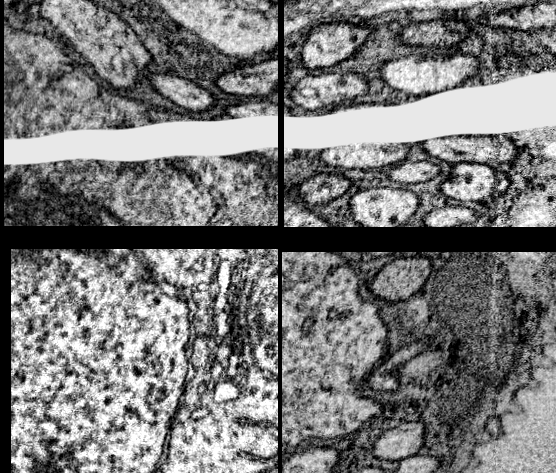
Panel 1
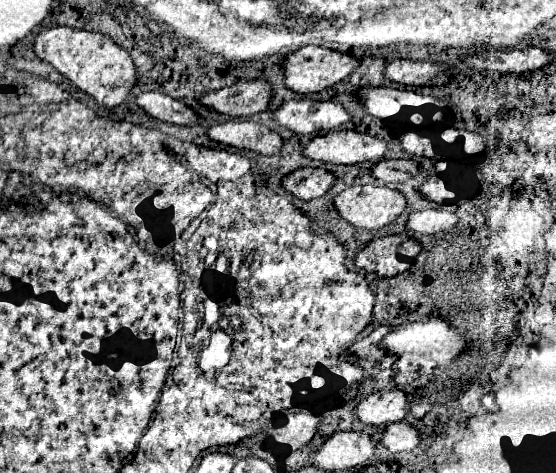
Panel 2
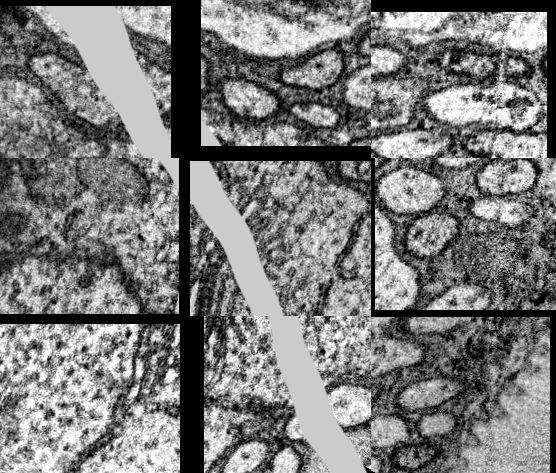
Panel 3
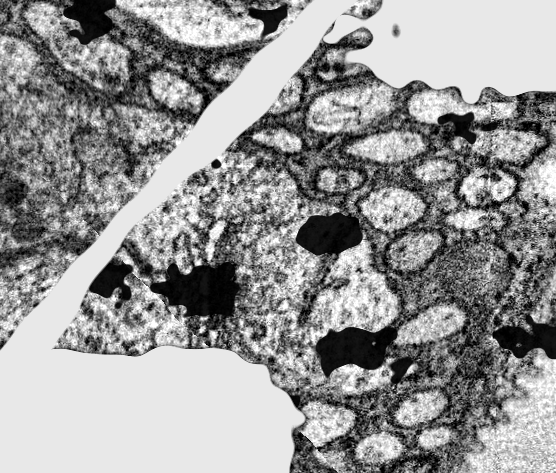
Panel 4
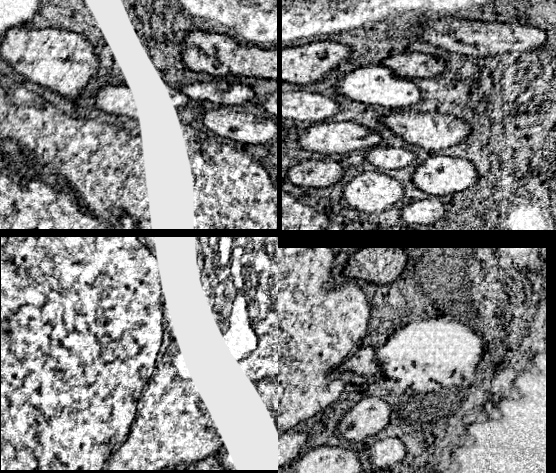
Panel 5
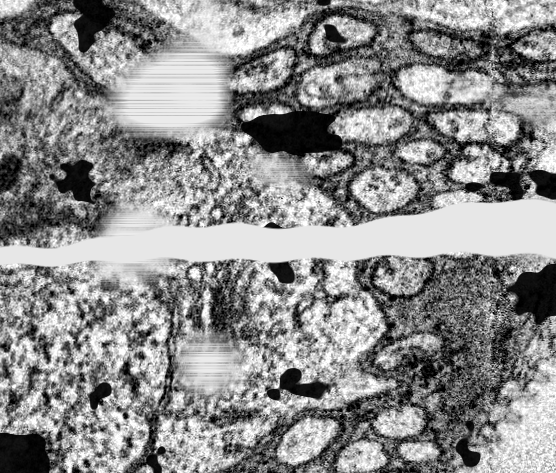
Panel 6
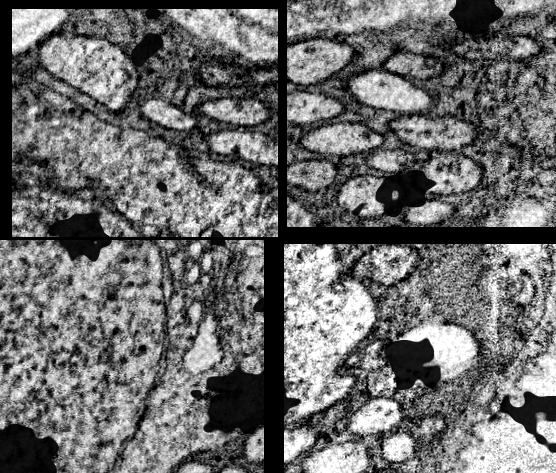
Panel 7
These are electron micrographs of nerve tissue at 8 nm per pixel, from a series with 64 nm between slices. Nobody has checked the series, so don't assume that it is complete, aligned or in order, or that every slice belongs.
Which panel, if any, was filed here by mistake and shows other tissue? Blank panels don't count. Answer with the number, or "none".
none

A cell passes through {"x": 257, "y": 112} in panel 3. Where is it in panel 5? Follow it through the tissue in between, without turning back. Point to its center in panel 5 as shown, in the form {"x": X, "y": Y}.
{"x": 125, "y": 100}

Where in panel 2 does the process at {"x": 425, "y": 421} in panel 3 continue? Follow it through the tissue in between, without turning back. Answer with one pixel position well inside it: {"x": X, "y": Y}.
{"x": 400, "y": 437}

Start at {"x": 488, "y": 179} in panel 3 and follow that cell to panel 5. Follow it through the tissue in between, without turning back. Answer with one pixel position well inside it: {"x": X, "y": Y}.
{"x": 438, "y": 175}

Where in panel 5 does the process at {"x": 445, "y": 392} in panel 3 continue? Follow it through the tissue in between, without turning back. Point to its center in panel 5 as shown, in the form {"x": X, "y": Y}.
{"x": 370, "y": 416}

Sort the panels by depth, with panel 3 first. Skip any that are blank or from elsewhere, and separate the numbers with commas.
3, 4, 6, 1, 2, 7, 5

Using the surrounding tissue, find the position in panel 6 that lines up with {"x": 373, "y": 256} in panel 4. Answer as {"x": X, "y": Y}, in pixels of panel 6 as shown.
{"x": 368, "y": 272}

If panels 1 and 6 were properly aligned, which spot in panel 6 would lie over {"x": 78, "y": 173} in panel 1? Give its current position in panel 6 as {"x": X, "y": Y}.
{"x": 73, "y": 155}

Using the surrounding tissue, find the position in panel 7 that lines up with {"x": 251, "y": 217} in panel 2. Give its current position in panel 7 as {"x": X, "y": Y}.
{"x": 263, "y": 226}

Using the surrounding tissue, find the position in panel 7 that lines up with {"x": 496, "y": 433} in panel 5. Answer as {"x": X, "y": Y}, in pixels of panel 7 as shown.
{"x": 503, "y": 432}

